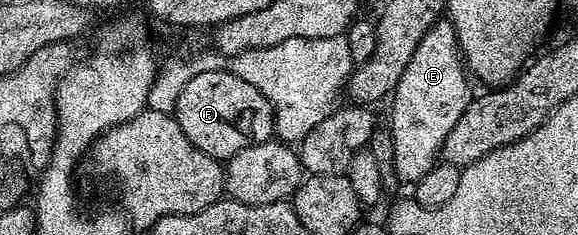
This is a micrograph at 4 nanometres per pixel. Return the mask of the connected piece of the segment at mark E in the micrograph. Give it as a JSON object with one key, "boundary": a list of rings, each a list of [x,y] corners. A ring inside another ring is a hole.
{"boundary":[[[447,19],[435,21],[422,35],[418,51],[406,63],[402,79],[398,79],[395,89],[390,94],[392,101],[392,147],[394,159],[392,165],[401,182],[414,183],[426,175],[437,164],[444,148],[446,135],[454,129],[454,123],[468,106],[469,74],[466,72],[460,44],[456,42],[456,28]]]}

